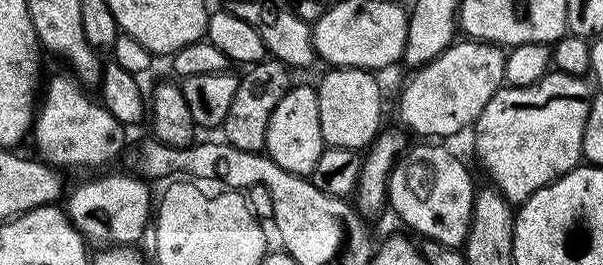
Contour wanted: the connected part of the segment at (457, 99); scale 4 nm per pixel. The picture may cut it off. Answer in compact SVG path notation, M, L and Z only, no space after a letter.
M469 38L455 41L450 48L432 62L415 69L405 84L396 108L401 122L410 130L422 135L422 138L438 138L434 136L452 136L464 129L466 131L477 123L478 116L483 112L494 93L498 92L505 80L504 62L505 51L494 44L484 43Z

